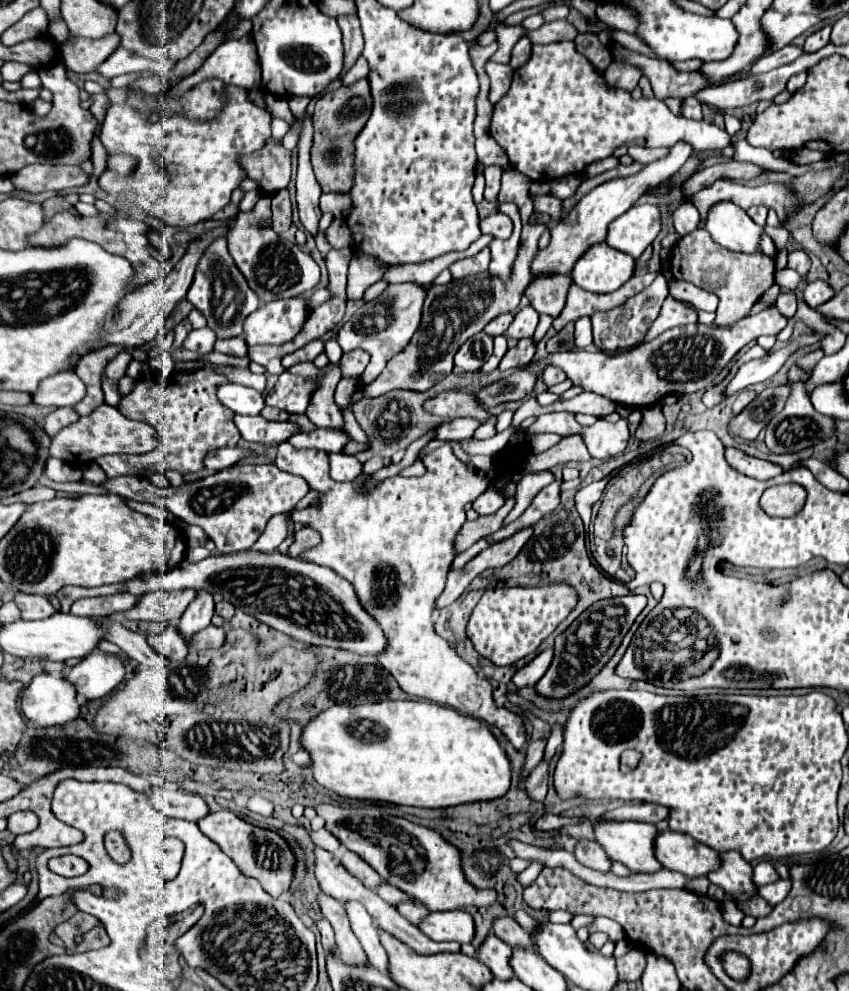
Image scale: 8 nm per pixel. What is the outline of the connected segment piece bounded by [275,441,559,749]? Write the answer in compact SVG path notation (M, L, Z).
M283 441L277 447L275 465L283 471L301 475L311 489L325 493L319 509L307 507L295 511L291 517L321 535L321 543L303 551L299 557L333 569L353 585L361 607L379 623L387 639L387 647L379 653L377 661L395 677L405 693L453 707L463 715L495 725L509 737L515 749L523 749L523 721L515 713L495 705L489 681L481 679L475 669L433 631L431 613L433 601L445 587L450 566L451 569L463 569L479 551L491 545L491 539L499 542L523 527L535 525L559 505L559 485L543 487L517 521L455 555L455 537L465 523L465 503L485 491L497 469L467 471L467 465L455 457L449 445L431 451L423 463L427 465L423 477L387 477L367 491L367 473L361 473L353 481L337 483L327 471L326 452L295 449L291 443Z

